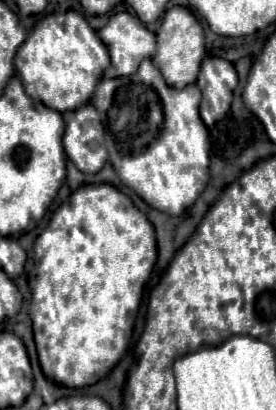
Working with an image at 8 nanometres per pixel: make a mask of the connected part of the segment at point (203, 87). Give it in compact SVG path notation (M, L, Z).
M207 56L203 60L197 86L203 92L203 100L199 106L201 118L207 126L213 126L227 114L231 106L233 90L237 86L235 66L229 60Z

